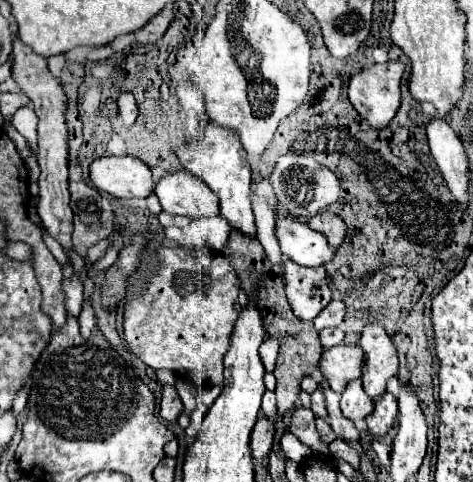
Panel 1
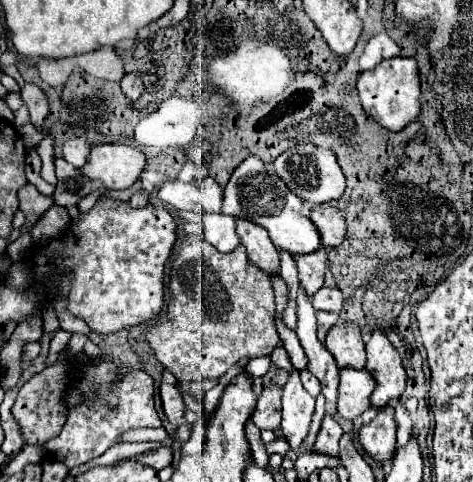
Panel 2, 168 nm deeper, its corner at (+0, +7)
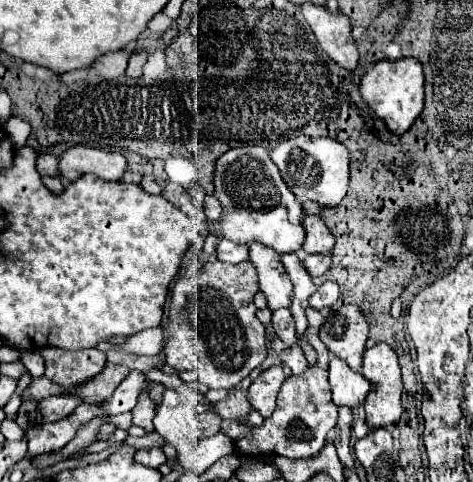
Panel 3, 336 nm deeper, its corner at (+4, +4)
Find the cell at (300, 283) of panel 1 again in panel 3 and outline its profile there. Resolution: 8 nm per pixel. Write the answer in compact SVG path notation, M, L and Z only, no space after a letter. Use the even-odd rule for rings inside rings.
M302 255L302 263L306 265L312 277L322 277L330 269L332 257L330 255Z

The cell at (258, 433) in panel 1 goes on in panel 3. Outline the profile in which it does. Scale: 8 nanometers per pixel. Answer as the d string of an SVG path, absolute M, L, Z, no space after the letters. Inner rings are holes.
M272 365L270 369L262 371L252 385L248 387L248 401L252 407L256 407L262 417L270 417L274 407L276 407L276 395L278 389L282 385L282 381L286 379L284 367L282 365Z

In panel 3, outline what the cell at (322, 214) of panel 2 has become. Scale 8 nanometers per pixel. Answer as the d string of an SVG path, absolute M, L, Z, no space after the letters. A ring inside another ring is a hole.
M306 215L302 225L304 225L304 231L306 231L306 239L304 239L302 249L306 253L328 255L334 247L334 237L328 231L328 227L324 225L324 221L316 215Z

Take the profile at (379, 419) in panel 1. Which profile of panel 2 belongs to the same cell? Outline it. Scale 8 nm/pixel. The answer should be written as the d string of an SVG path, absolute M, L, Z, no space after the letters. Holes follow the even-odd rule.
M394 406L378 408L376 418L360 428L360 444L362 448L376 460L390 460L396 452L396 420Z

